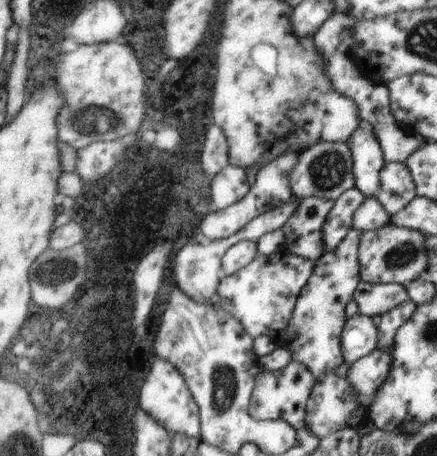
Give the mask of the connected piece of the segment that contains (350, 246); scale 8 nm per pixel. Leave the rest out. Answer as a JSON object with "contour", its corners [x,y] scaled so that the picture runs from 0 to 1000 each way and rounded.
{"contour":[[[803,502],[762,550],[739,555],[721,572],[712,607],[680,647],[680,664],[657,717],[657,743],[643,748],[643,757],[661,761],[661,770],[670,774],[666,792],[698,800],[703,814],[712,814],[721,840],[725,827],[767,814],[789,792],[780,770],[780,735],[794,708],[789,673],[808,656],[812,629],[826,616],[826,581],[822,581],[826,515],[831,515],[826,507]]]}

